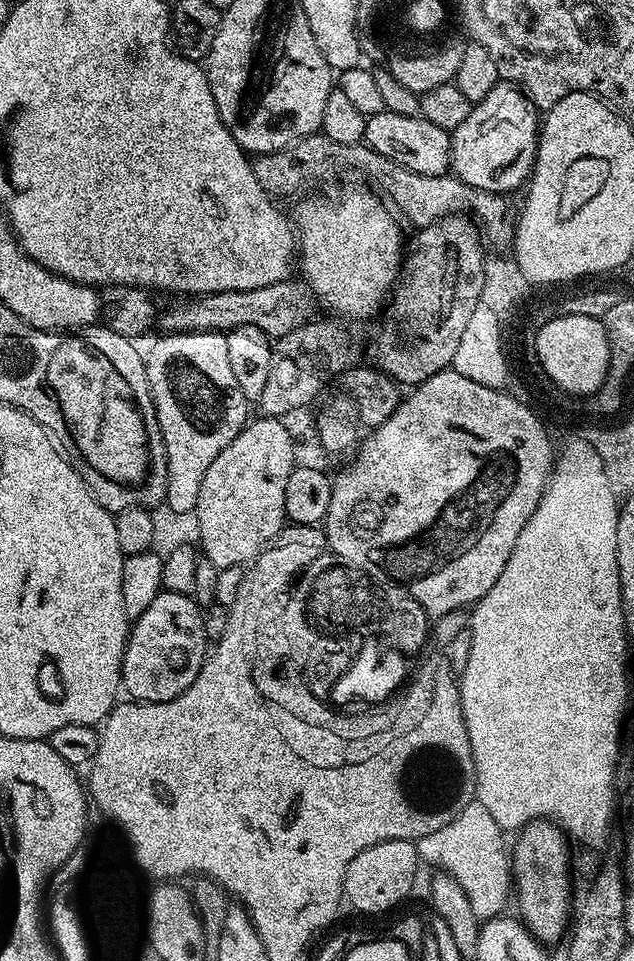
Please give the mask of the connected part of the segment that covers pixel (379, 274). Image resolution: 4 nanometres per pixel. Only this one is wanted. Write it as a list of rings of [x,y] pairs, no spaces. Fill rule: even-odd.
[[[352,192],[337,204],[332,200],[312,199],[316,198],[305,199],[305,204],[294,215],[294,228],[298,233],[298,272],[305,276],[303,279],[307,287],[316,296],[320,295],[334,311],[341,312],[336,314],[349,316],[344,317],[349,321],[364,320],[367,316],[374,315],[383,304],[385,307],[399,277],[406,255],[406,236],[404,240],[400,233],[401,221],[397,213],[372,192]]]

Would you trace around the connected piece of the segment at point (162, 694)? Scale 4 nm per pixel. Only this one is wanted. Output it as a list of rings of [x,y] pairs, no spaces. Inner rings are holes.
[[[161,591],[142,610],[142,614],[135,617],[128,634],[128,643],[124,646],[124,661],[120,663],[120,679],[125,693],[129,692],[131,699],[136,702],[153,704],[154,702],[166,702],[178,698],[198,678],[200,669],[203,668],[206,659],[204,652],[204,616],[201,605],[193,600],[192,596],[183,596],[173,592]]]

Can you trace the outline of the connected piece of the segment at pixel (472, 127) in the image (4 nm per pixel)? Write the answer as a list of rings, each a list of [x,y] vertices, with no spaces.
[[[501,82],[472,105],[470,118],[450,134],[452,137],[451,171],[456,179],[479,192],[512,194],[532,175],[536,164],[536,146],[542,127],[538,109],[515,84]]]

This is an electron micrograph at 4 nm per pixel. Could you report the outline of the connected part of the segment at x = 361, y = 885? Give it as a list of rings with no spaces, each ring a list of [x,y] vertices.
[[[387,840],[362,850],[350,861],[344,875],[343,899],[360,912],[384,912],[412,892],[416,880],[418,848],[411,840]]]

